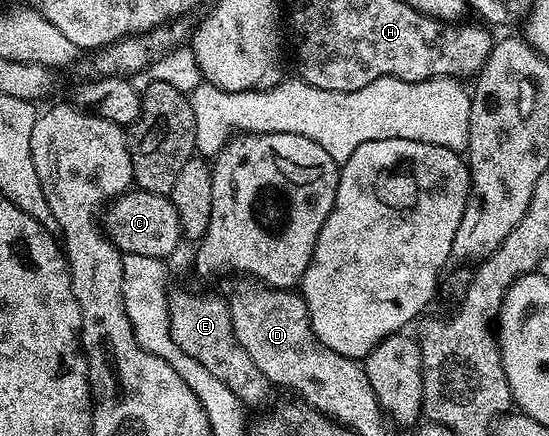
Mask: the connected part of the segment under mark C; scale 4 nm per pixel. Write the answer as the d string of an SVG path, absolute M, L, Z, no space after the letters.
M130 189L124 195L118 195L104 216L103 227L109 240L125 255L138 255L149 260L168 260L169 254L183 243L179 213L172 198L150 191Z

